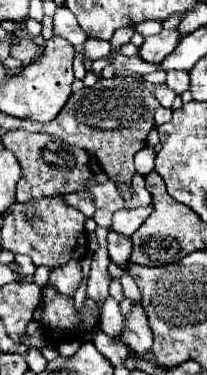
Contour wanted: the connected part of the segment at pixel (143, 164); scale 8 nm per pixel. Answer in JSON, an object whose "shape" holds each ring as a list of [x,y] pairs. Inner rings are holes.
{"shape":[[[145,147],[141,149],[141,153],[137,153],[135,157],[135,167],[137,169],[153,169],[153,163],[155,163],[155,151],[153,147]]]}

